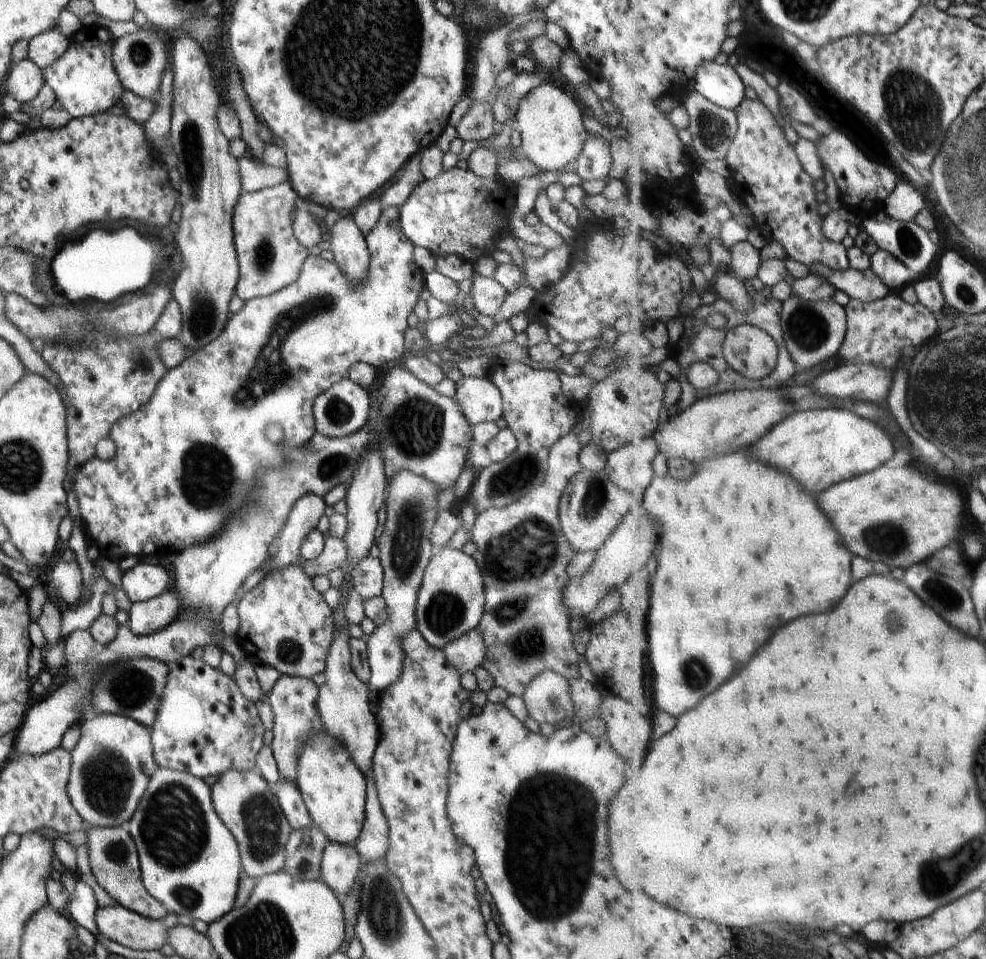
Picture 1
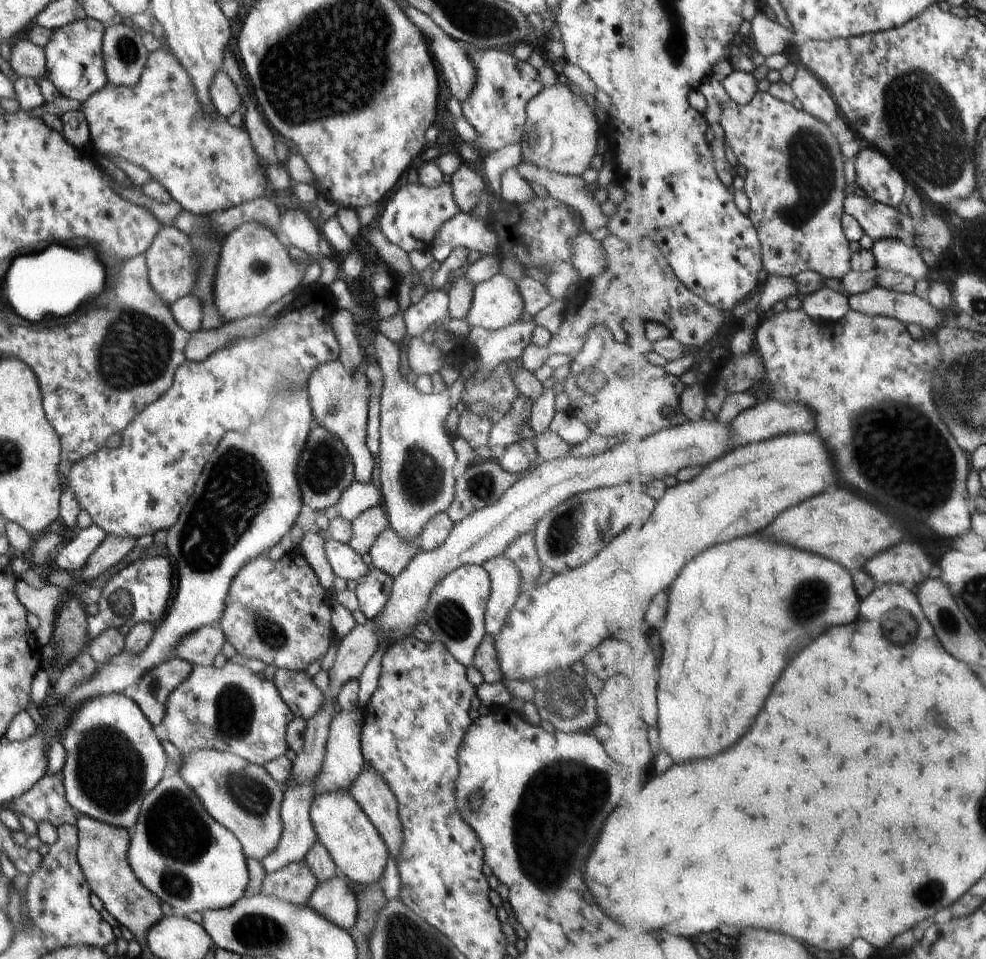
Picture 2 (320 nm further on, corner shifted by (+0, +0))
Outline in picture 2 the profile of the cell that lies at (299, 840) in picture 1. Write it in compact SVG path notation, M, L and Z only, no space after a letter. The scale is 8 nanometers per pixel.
M302 861L282 867L275 873L267 873L261 884L261 892L295 905L304 905L316 887L314 875Z

